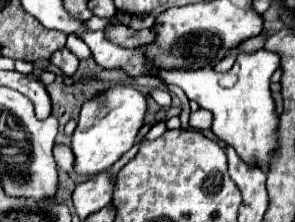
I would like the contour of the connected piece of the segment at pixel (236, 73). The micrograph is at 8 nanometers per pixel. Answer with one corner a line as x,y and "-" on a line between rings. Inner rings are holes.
259,48
255,52
241,52
229,72
215,72
211,68
203,70
155,70
153,74
159,76
165,84
175,84
183,88
189,100
195,100
201,108
213,112
213,126
211,130
225,140
227,144
235,146
237,154
249,162
265,168
269,164
269,154
277,148
277,114
273,112
273,98
271,98
271,76
279,68
279,54

